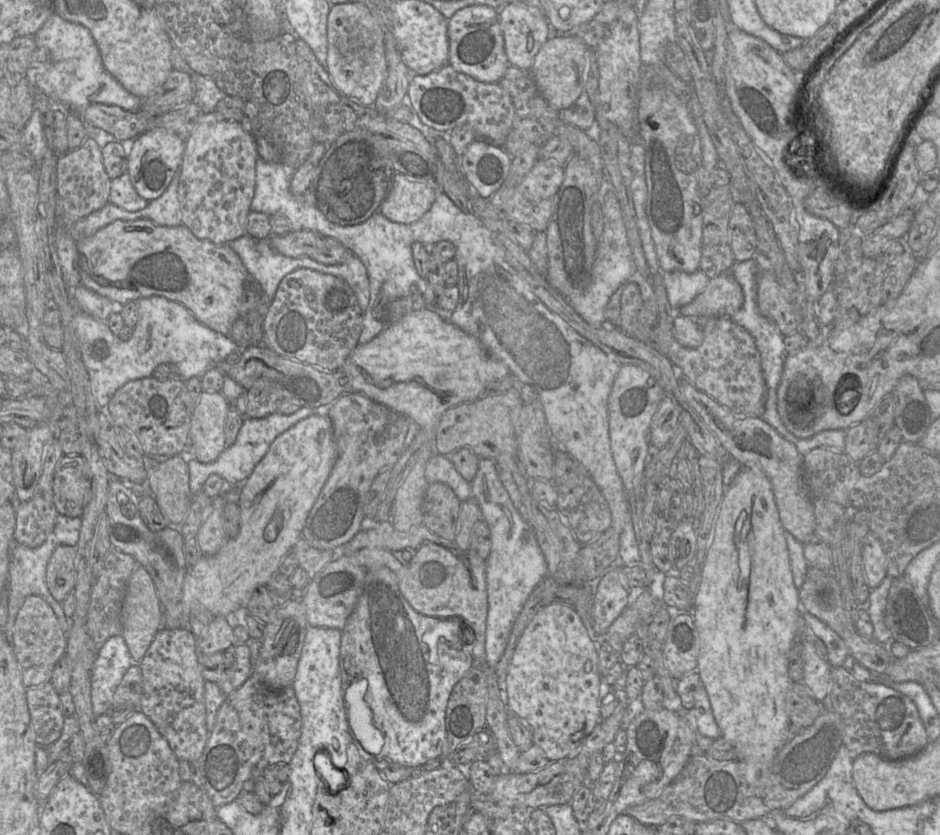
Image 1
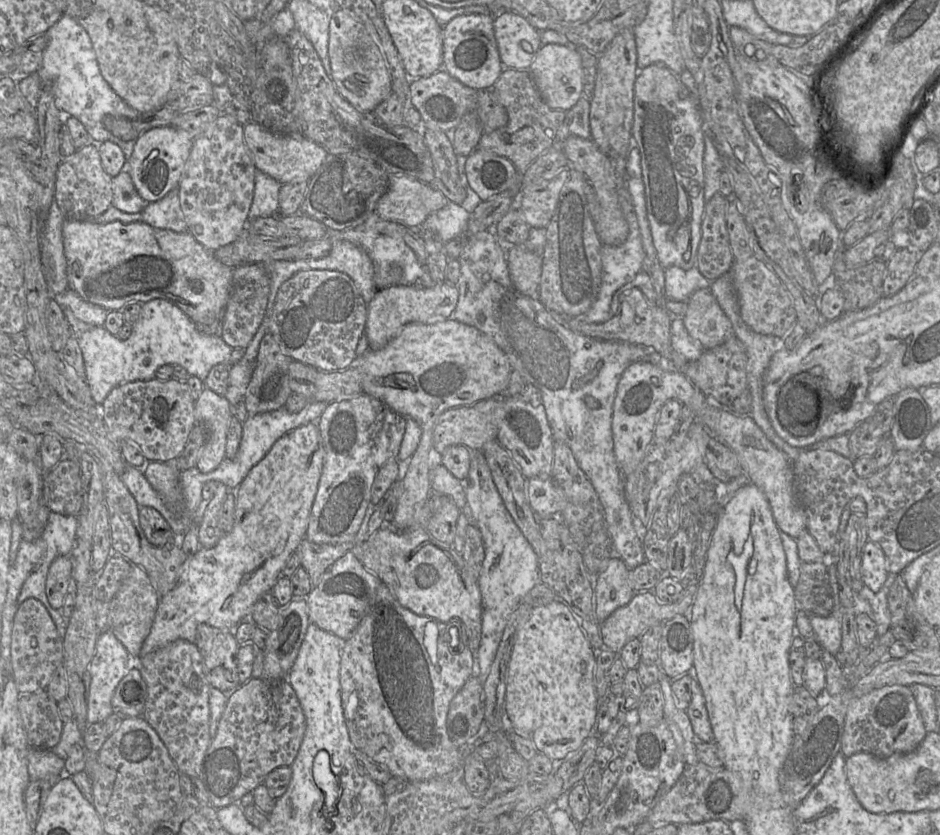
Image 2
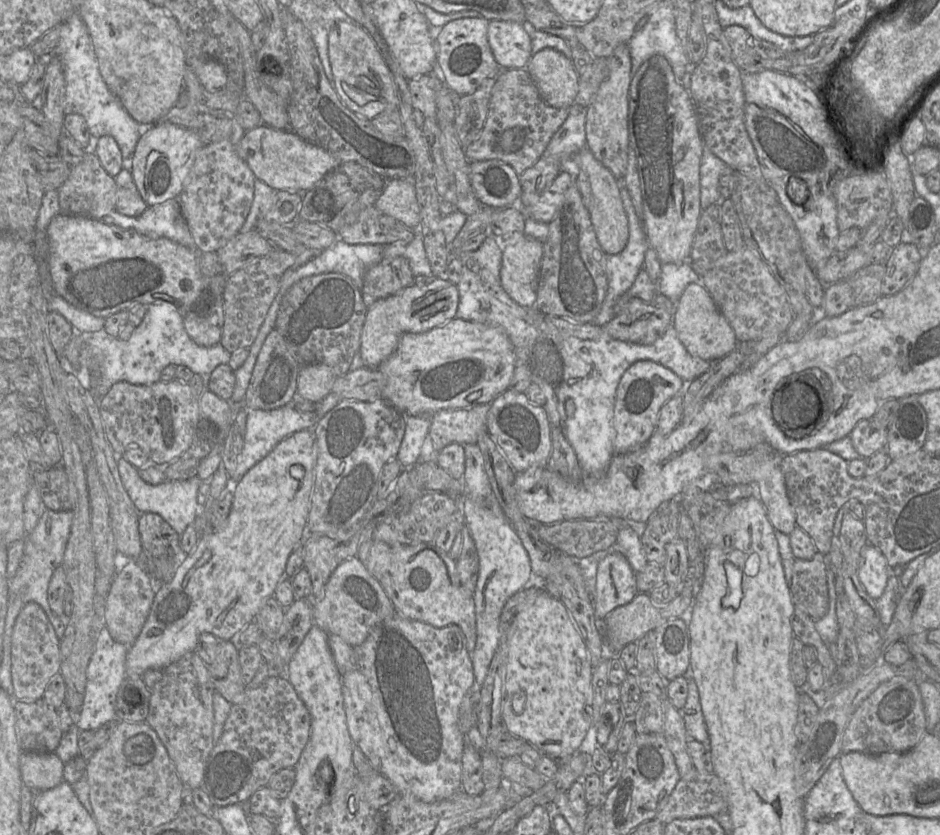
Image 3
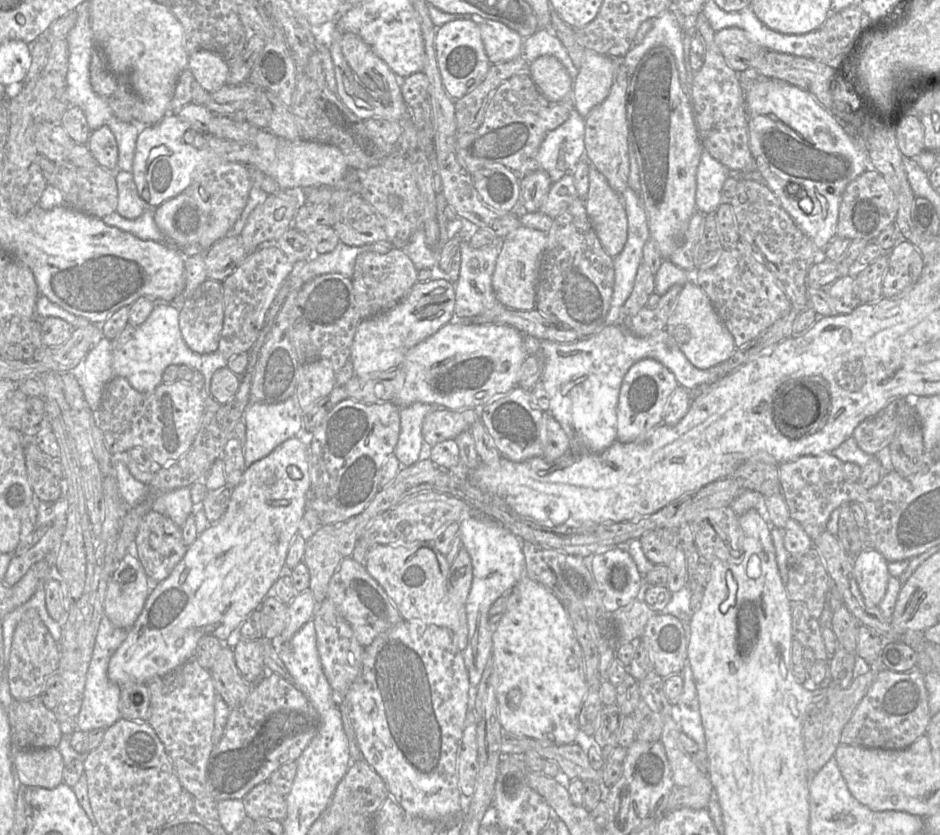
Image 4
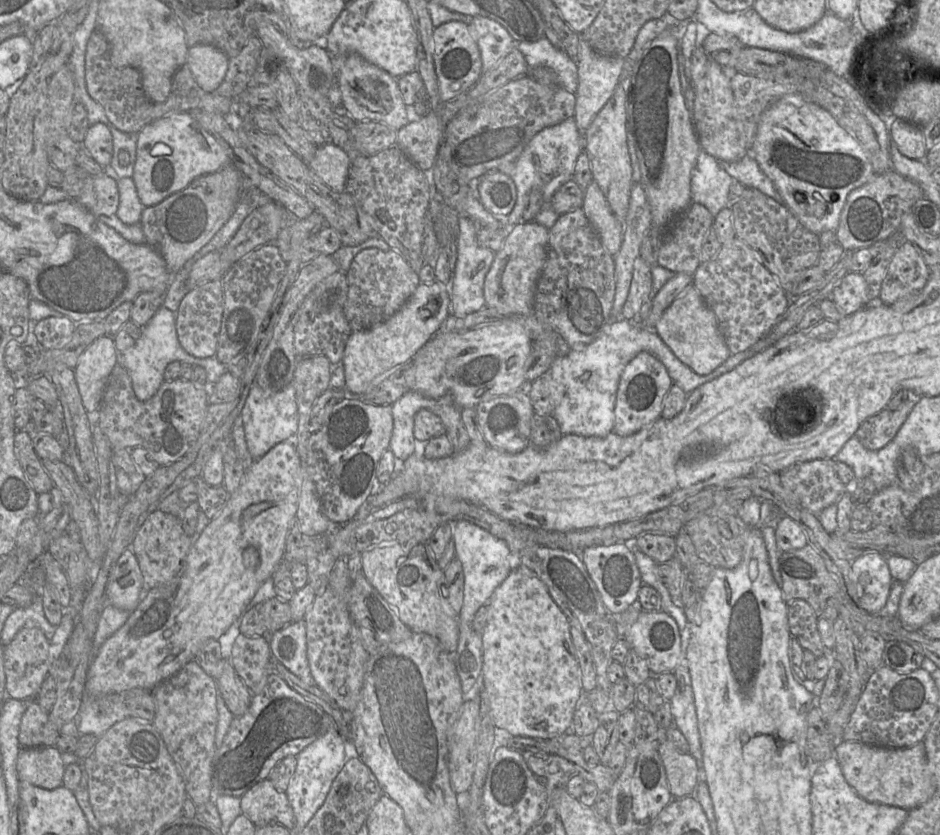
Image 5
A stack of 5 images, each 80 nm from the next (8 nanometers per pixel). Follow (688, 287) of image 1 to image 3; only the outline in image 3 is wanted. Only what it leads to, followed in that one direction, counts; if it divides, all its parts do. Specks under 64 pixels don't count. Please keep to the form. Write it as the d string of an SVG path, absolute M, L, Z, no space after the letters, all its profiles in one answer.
M689 262L666 263L661 267L658 292L676 303L685 288L694 282L700 282L700 276L692 269Z

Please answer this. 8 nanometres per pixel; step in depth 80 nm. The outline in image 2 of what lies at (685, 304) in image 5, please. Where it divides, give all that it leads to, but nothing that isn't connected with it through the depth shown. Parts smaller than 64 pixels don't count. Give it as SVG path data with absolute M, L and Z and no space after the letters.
M709 288L696 290L690 296L687 300L687 311L682 319L689 335L698 341L704 350L719 346L735 335L729 318L720 308Z

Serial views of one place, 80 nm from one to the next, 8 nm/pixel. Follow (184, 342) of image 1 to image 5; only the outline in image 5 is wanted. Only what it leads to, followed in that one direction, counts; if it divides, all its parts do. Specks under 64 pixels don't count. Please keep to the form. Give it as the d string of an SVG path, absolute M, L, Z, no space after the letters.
M163 303L151 320L142 328L142 333L136 343L126 351L119 353L119 362L126 368L131 378L132 388L136 398L147 401L152 398L164 382L166 366L173 362L188 363L192 366L202 366L206 371L204 390L211 402L218 379L227 371L227 366L220 363L216 357L196 358L187 353L179 343L176 331L176 312L166 308Z

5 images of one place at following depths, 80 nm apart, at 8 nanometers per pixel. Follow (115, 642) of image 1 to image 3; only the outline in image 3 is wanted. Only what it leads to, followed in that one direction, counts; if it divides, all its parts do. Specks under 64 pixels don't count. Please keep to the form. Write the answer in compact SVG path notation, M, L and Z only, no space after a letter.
M107 627L99 632L86 671L84 701L80 711L74 714L74 724L80 730L96 730L106 722L118 718L115 712L115 699L121 683L127 677L125 662L128 649L124 644L112 638Z

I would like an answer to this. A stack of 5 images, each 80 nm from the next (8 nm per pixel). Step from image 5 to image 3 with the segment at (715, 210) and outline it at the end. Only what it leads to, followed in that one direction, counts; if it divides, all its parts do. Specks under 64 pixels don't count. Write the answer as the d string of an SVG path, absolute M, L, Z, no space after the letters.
M704 145L700 163L700 204L702 210L718 202L719 179L733 171Z

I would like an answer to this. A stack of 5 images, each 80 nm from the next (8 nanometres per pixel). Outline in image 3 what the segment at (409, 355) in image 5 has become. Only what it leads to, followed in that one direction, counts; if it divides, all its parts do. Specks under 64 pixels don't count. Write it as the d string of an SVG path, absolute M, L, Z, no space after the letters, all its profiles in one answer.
M435 278L426 285L412 284L400 292L377 300L367 308L359 353L365 367L378 368L396 350L403 333L422 333L455 318L459 303L457 285Z

